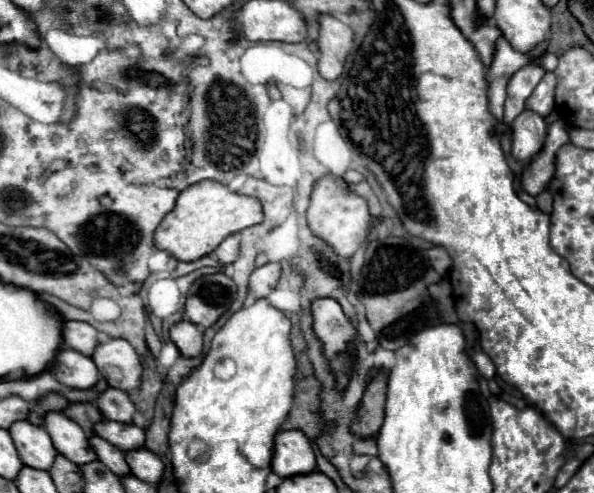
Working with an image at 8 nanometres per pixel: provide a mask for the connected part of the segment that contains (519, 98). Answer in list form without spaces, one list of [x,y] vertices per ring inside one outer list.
[[[530,63],[530,65],[524,65],[522,69],[518,69],[512,75],[512,79],[508,83],[508,89],[506,89],[508,97],[506,97],[506,103],[504,103],[504,123],[498,125],[498,133],[504,127],[510,129],[510,123],[514,121],[514,117],[520,115],[526,109],[524,107],[526,99],[530,97],[530,93],[534,91],[534,87],[540,83],[540,79],[544,77],[544,73],[546,71],[540,65]]]

